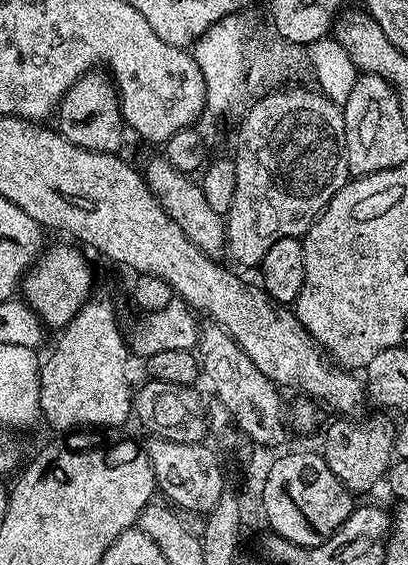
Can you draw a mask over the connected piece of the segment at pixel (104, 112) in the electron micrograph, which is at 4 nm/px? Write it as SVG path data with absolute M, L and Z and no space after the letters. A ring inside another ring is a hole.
M97 68L83 74L75 84L66 92L66 96L59 104L58 129L60 135L70 144L78 148L86 148L90 152L117 153L124 142L126 123L120 111L120 95L115 85L103 69Z

